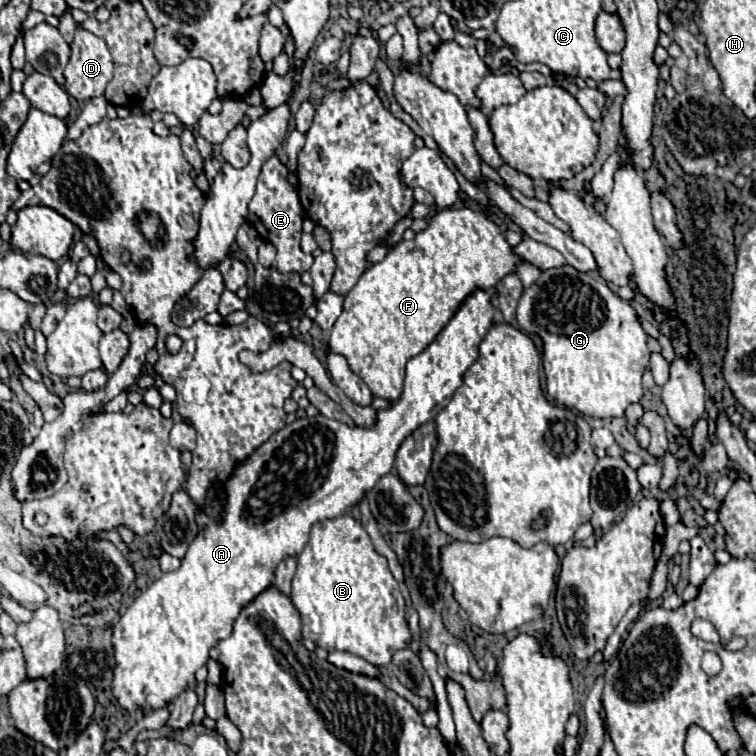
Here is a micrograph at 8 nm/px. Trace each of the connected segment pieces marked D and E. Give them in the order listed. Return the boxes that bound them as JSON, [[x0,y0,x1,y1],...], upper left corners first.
[[64,30,114,102],[248,154,314,272]]

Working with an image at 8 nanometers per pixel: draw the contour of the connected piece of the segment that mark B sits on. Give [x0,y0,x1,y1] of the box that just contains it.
[290,516,412,666]

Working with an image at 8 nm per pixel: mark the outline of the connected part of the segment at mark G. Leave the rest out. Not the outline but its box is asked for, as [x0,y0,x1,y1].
[516,264,652,418]

